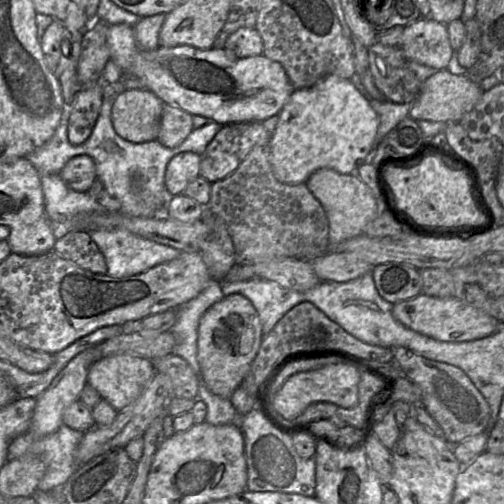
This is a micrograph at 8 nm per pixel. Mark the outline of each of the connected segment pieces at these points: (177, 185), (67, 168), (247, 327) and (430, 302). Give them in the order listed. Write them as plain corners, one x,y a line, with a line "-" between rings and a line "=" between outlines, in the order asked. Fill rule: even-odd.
182,152
168,163
165,172
165,189
172,196
180,195
187,185
200,175
201,156
194,152
=
88,155
68,161
59,172
67,187
77,192
88,192
97,179
96,164
=
231,294
211,306
198,327
197,355
207,388
215,395
230,399
245,379
263,340
262,324
252,302
241,294
=
423,293
393,304
392,315
404,326
442,342
467,342
485,338
492,335
499,324
494,317
456,297
437,298

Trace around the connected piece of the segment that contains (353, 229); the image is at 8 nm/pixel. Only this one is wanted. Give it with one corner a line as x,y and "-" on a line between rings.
321,168
309,176
306,185
326,212
330,243
339,243
364,234
365,228
381,210
381,205
378,204
370,188
357,175
341,174
332,169

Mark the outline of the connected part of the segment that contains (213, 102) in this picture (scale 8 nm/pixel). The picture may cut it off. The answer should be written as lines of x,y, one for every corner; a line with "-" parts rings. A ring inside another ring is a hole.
108,26
107,44
112,60
123,74
144,82
164,103
191,115
200,115
221,125
263,122
279,114
294,89
283,66
264,55
229,59
225,49
198,49
190,45
161,47
152,51
138,48
134,26

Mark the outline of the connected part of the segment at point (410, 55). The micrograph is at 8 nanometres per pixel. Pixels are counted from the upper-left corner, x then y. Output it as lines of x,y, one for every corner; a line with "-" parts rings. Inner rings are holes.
422,18
404,26
400,48
408,60
436,70
445,70
456,53
450,45
447,25

